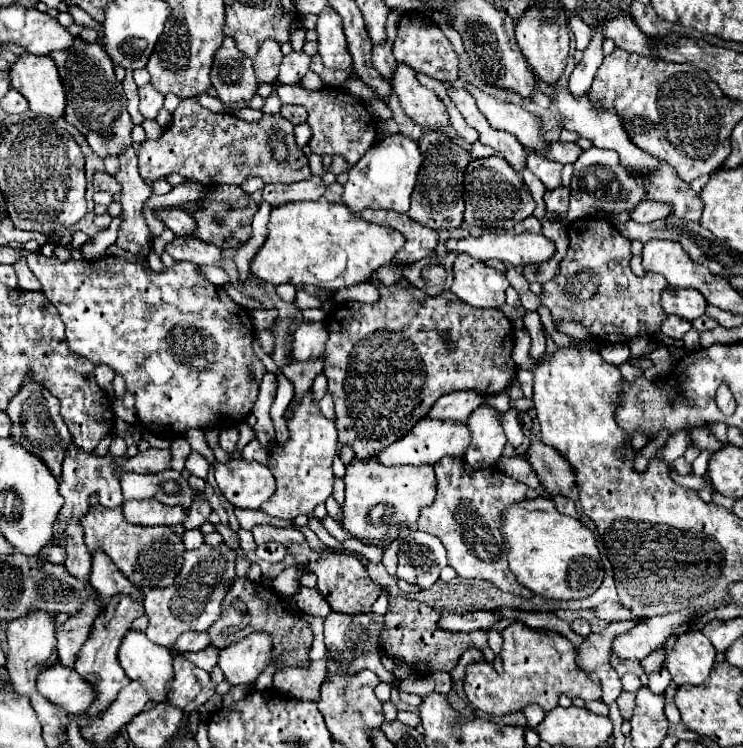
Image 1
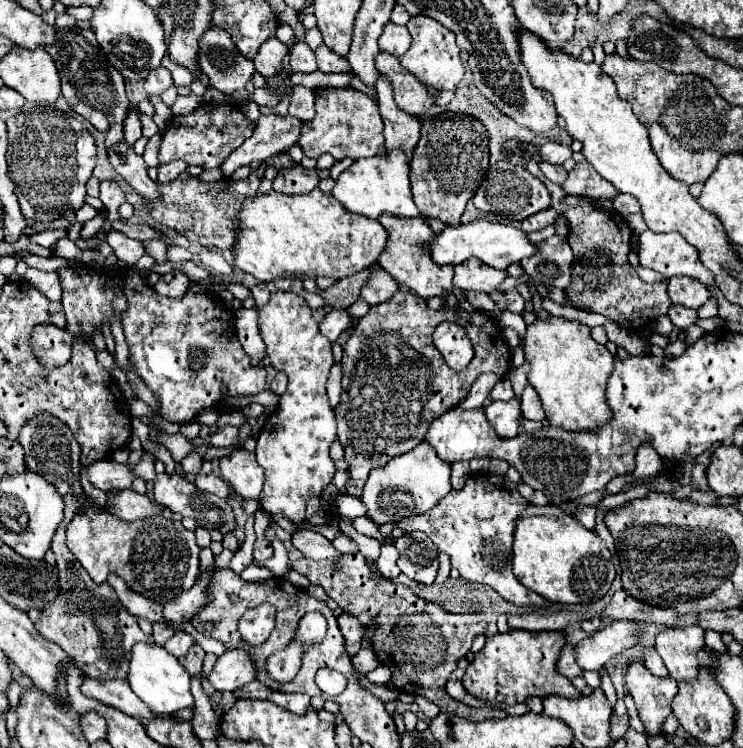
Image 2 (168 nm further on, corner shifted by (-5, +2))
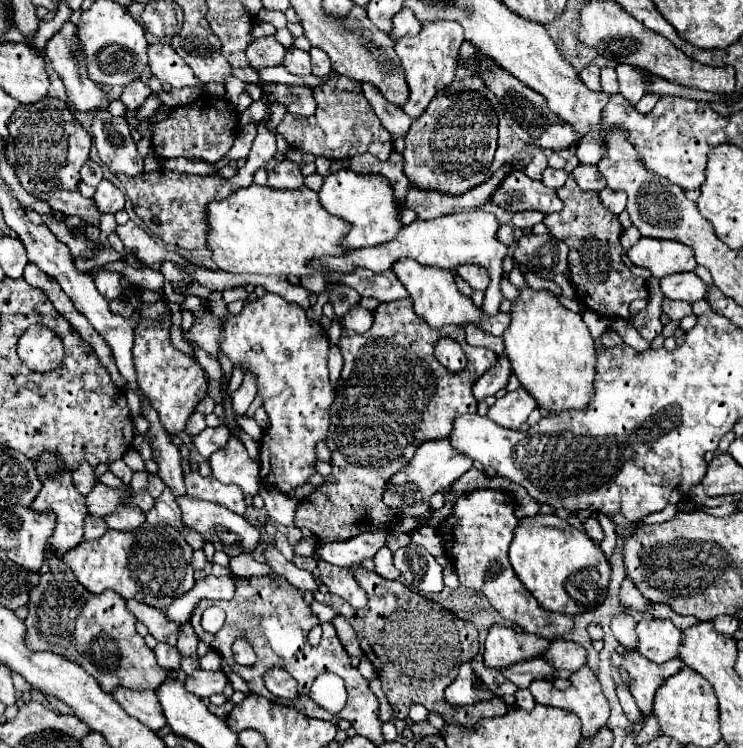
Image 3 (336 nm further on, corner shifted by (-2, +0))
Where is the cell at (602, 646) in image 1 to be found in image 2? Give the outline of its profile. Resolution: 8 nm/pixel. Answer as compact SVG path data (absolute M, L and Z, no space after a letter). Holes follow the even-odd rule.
M565 644L561 648L561 654L559 654L559 660L557 660L557 672L567 676L567 678L575 678L575 676L581 676L581 670L573 658L573 644Z

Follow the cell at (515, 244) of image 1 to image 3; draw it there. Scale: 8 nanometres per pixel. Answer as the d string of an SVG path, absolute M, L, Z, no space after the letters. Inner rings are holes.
M480 210L448 214L448 216L440 216L434 220L414 220L410 226L402 226L398 236L386 244L380 244L374 248L360 248L360 250L354 250L346 256L338 256L338 258L322 258L322 260L316 260L314 266L324 266L336 274L348 274L360 266L360 268L368 268L368 270L380 274L380 272L388 270L400 258L412 258L418 264L446 268L446 270L454 270L462 264L480 264L490 274L490 286L486 290L482 310L488 316L494 316L494 314L498 314L498 308L504 300L504 296L500 292L500 282L502 282L502 260L508 254L508 246L504 246L496 238L498 228L500 228L500 224L498 224L498 220L494 220L494 214L480 212Z

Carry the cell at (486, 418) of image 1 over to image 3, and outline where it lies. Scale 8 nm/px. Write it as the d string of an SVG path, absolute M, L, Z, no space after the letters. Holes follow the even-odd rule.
M520 386L506 396L498 398L490 408L488 408L488 418L496 422L502 428L512 428L518 430L530 416L530 412L536 408L536 400Z

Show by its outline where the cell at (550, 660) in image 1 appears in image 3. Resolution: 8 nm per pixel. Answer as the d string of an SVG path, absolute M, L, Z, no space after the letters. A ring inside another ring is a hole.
M492 626L486 638L484 666L504 670L518 662L542 656L548 646L550 642L546 638L528 632L514 632L512 628L504 626Z

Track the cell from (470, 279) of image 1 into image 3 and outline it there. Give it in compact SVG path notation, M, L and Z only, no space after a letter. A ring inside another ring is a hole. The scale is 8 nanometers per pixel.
M464 264L462 268L456 268L456 274L460 278L464 278L474 290L486 290L488 288L488 272L486 268L478 266L478 264Z

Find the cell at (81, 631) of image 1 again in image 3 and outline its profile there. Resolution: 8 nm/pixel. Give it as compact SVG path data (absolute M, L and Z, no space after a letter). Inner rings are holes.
M46 546L46 560L50 562L48 582L40 582L30 592L30 614L26 624L26 644L30 650L50 650L62 654L80 664L90 676L94 676L104 692L112 692L116 686L130 690L152 690L164 678L166 670L156 664L154 652L138 636L134 624L136 618L128 612L126 602L116 592L102 592L94 596L78 584L74 572L66 568L62 556L54 556Z

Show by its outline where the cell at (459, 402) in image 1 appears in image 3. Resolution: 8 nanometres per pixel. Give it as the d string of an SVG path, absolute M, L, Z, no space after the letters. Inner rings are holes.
M506 356L498 358L498 364L494 368L490 368L484 376L480 376L474 382L474 398L476 400L484 400L486 396L494 396L500 388L506 386L508 376L510 376L510 362Z

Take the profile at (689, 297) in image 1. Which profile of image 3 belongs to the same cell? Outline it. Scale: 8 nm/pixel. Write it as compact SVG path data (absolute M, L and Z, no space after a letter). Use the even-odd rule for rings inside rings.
M694 272L670 274L660 280L660 286L662 286L662 292L666 298L684 300L690 304L694 304L696 300L702 300L706 296L706 286Z

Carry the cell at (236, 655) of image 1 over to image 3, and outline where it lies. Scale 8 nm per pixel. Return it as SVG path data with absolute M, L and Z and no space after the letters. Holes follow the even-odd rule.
M196 670L192 676L186 678L186 690L196 694L198 698L208 698L212 694L222 694L226 684L230 684L230 678L224 670L218 670L218 672Z

